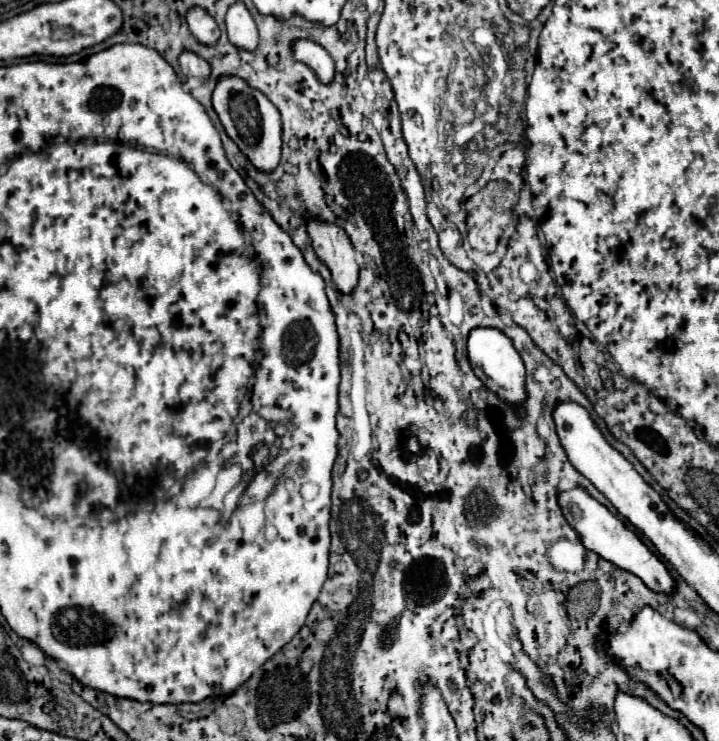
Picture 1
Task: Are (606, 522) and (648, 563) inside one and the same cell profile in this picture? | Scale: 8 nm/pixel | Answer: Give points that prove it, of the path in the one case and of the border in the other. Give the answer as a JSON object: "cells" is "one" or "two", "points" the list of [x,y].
{"cells":"one","points":[[645,566]]}

